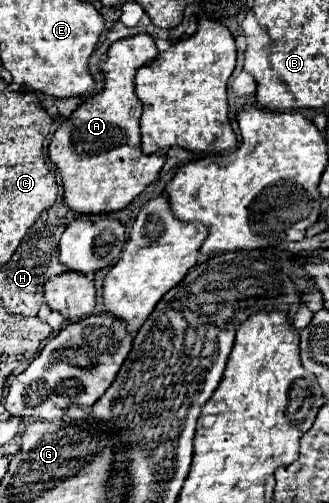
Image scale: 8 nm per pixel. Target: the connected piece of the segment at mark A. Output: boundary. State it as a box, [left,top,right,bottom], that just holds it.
[49,34,165,214]

